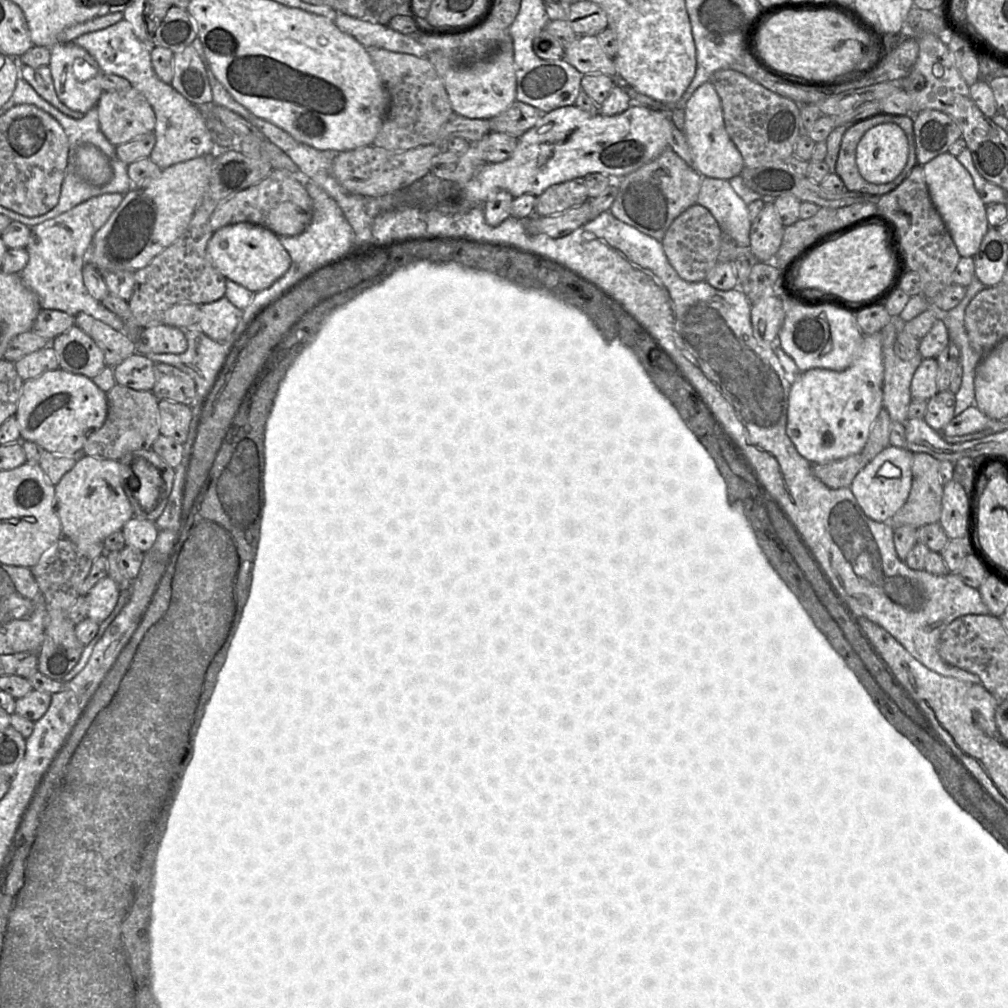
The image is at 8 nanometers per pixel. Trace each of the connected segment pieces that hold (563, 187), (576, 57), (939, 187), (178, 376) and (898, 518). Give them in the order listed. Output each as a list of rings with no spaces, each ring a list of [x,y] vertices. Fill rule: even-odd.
[[[584,177],[555,184],[537,198],[535,214],[546,217],[578,206],[589,199]]]
[[[577,36],[565,50],[563,59],[582,75],[604,74],[618,78],[613,59],[604,53],[596,36]]]
[[[949,153],[941,154],[923,165],[923,171],[930,198],[960,256],[973,258],[978,253],[990,225],[986,214],[987,205],[981,200],[971,175],[957,158]]]
[[[155,363],[155,384],[151,390],[159,400],[169,400],[181,404],[194,404],[196,385],[185,372],[170,365]]]
[[[914,453],[912,459],[912,486],[906,503],[886,523],[893,528],[911,526],[915,529],[926,524],[939,523],[942,511],[943,477],[938,459],[926,453]]]

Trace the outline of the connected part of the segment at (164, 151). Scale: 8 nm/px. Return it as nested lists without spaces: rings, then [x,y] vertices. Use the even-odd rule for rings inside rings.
[[[123,18],[116,24],[84,34],[72,42],[84,48],[96,60],[104,74],[113,74],[127,79],[132,87],[147,99],[156,116],[153,130],[156,142],[149,156],[152,162],[164,169],[201,155],[204,149],[211,149],[213,140],[206,128],[205,116],[198,106],[156,75],[151,63],[151,47],[136,37],[129,21]],[[114,38],[122,40],[119,51],[114,51],[110,46],[110,41]]]

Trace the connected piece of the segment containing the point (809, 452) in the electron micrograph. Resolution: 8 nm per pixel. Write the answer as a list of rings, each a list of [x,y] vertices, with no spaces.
[[[882,333],[863,336],[847,369],[815,368],[799,372],[791,379],[786,431],[799,454],[814,465],[862,452],[872,424],[883,408]]]

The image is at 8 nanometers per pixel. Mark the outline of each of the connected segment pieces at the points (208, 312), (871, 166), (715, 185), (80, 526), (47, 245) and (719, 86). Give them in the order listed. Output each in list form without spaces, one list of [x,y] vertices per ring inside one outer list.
[[[223,297],[209,304],[200,305],[201,318],[196,326],[215,341],[230,338],[238,327],[243,310]]]
[[[892,122],[872,126],[856,148],[856,164],[861,176],[872,184],[892,182],[905,168],[908,142],[904,131]]]
[[[703,178],[696,204],[711,212],[724,235],[741,246],[750,246],[752,223],[748,206],[728,180]]]
[[[84,456],[55,485],[56,512],[61,521],[62,537],[79,547],[99,544],[111,534],[122,529],[134,517],[132,504],[124,490],[121,464],[108,460]]]
[[[120,193],[94,196],[53,219],[31,227],[25,247],[29,259],[19,275],[38,297],[42,310],[59,310],[73,316],[85,313],[117,331],[124,330],[123,321],[89,293],[82,277],[82,269],[89,263],[88,253],[96,232],[107,222],[122,200],[123,194]]]
[[[730,68],[714,72],[709,82],[720,97],[726,131],[741,153],[744,167],[785,162],[793,156],[795,143],[801,135],[799,104]]]

